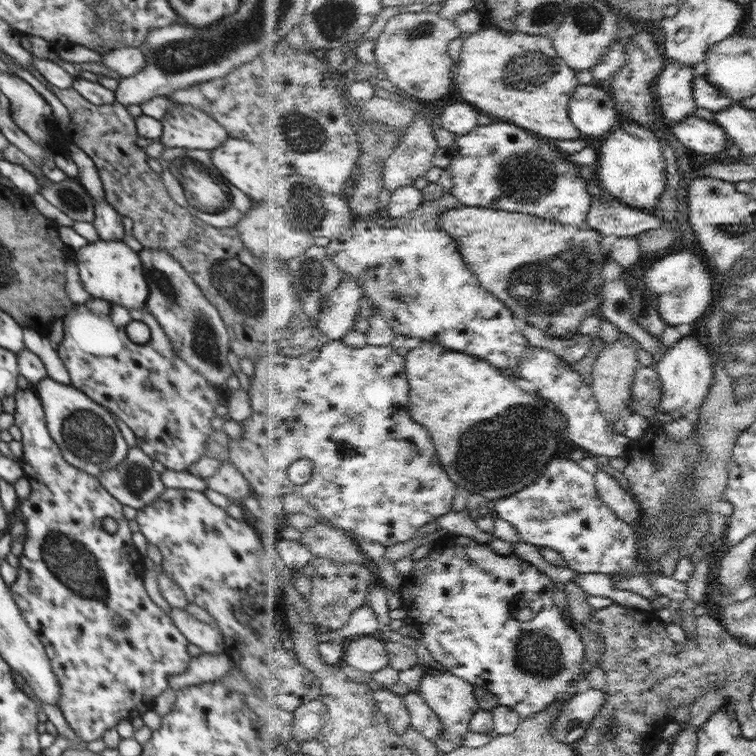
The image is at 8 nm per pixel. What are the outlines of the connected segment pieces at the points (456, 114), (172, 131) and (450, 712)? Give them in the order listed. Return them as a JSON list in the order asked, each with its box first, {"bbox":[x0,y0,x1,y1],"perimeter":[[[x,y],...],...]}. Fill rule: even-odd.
[{"bbox":[443,100,480,136],"perimeter":[[[466,100],[448,104],[444,110],[443,124],[458,136],[466,136],[480,126],[480,110]]]},{"bbox":[158,105,228,150],"perimeter":[[[190,105],[168,109],[160,122],[163,131],[158,139],[165,147],[214,150],[228,138],[220,123]]]},{"bbox":[418,667,481,754],"perimeter":[[[432,667],[424,675],[424,680],[418,690],[423,694],[430,706],[436,709],[438,715],[442,717],[444,725],[446,725],[444,736],[437,743],[440,750],[450,754],[464,746],[463,737],[472,731],[472,719],[481,709],[480,702],[476,698],[476,685],[468,682],[464,677],[456,676],[455,673],[450,672],[448,669],[442,671]]]}]

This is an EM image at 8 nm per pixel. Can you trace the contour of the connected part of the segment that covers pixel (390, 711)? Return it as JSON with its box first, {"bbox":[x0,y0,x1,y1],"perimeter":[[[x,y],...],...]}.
{"bbox":[375,689,413,735],"perimeter":[[[378,689],[375,695],[379,706],[388,715],[393,729],[401,735],[406,733],[412,725],[413,718],[406,705],[405,696],[396,694],[389,689]]]}

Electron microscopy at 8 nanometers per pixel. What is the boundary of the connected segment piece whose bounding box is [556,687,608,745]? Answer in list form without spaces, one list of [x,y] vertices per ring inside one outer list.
[[[589,687],[578,692],[556,721],[556,738],[576,745],[600,714],[600,709],[607,702],[607,695],[606,690]]]

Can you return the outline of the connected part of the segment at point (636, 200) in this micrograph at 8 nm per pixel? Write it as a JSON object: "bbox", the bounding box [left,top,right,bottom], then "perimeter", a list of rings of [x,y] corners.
{"bbox":[597,120,668,211],"perimeter":[[[624,120],[606,138],[598,152],[597,170],[600,171],[598,185],[618,200],[624,200],[634,208],[658,211],[662,198],[668,190],[668,158],[656,132],[646,125]]]}

